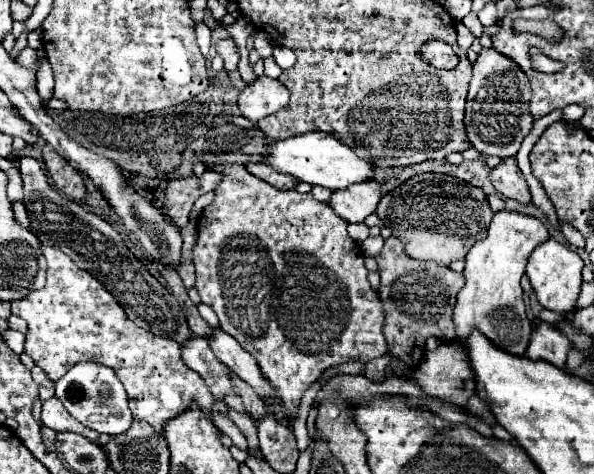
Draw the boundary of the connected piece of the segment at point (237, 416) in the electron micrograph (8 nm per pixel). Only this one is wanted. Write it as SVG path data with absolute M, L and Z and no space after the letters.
M228 409L228 415L236 423L236 427L246 435L248 445L258 445L258 437L256 437L256 429L254 429L252 419L244 411L238 411L238 409Z

